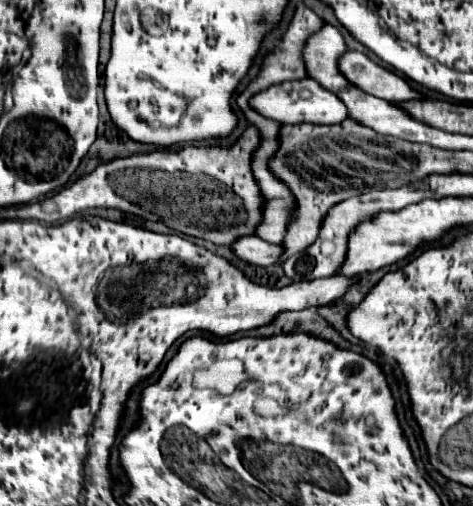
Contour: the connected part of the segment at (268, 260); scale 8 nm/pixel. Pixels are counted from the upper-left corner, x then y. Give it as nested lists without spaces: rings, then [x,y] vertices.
[[[257,236],[241,238],[241,242],[237,242],[237,246],[233,246],[233,250],[241,260],[255,264],[255,266],[277,266],[279,258],[285,252],[283,246],[269,244]]]

